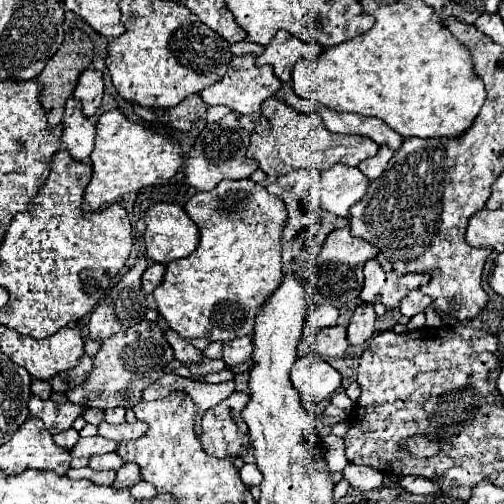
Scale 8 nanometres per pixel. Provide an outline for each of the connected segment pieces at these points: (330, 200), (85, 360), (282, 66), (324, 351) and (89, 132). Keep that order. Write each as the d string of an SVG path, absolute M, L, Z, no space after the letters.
M336 164L336 168L320 174L320 206L326 212L348 218L350 206L364 196L368 184L368 178L358 168Z
M84 354L76 368L72 368L68 372L60 372L56 378L52 378L52 390L66 392L68 388L80 384L84 380L84 376L90 372L90 368L92 368L92 358L88 354Z
M280 30L272 42L266 46L264 54L256 58L258 66L264 64L272 64L274 66L274 74L282 80L288 82L292 68L298 60L306 58L306 60L316 60L316 56L322 52L322 48L318 44L308 44L302 42L298 38L294 38L290 32Z
M332 326L332 328L324 328L318 332L314 354L340 358L346 352L346 348L348 348L346 328L344 326Z
M70 98L66 102L66 112L64 112L64 134L62 134L62 144L70 152L74 160L88 160L94 148L94 120L86 118L82 114L82 104L76 98Z

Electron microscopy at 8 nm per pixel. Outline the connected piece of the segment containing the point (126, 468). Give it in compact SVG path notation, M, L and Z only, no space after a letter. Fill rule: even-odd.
M124 464L118 472L116 472L116 480L112 486L116 488L132 488L136 482L140 482L140 468L136 464Z

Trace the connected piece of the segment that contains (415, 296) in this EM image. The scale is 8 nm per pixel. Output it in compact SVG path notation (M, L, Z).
M412 290L412 292L408 292L408 294L404 296L404 300L402 300L402 304L400 304L400 312L402 312L402 316L412 318L414 314L424 312L430 304L432 304L430 296L422 294L420 290Z

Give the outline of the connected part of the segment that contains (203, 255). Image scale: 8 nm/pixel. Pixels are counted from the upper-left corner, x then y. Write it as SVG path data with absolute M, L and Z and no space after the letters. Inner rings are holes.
M250 178L224 180L210 192L196 192L184 206L188 216L200 230L198 248L180 260L166 264L162 284L154 290L158 312L164 316L168 326L182 338L208 338L216 342L228 342L254 330L254 318L268 302L272 292L282 280L282 232L286 222L286 206L280 198L268 194L268 190Z

